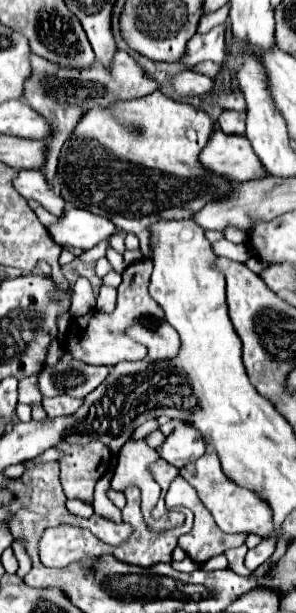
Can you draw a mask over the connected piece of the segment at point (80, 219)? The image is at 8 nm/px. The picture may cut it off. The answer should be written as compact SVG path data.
M67 208L59 222L49 228L53 242L77 246L83 250L97 246L101 240L109 240L115 232L117 226L111 220L81 208Z

